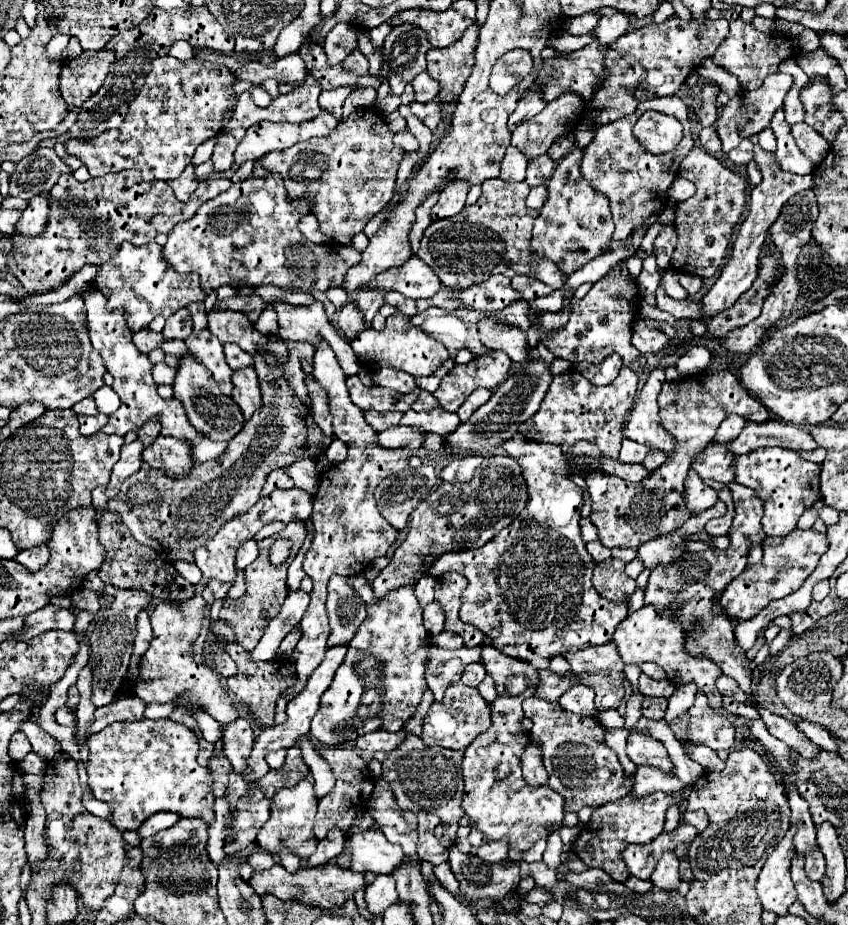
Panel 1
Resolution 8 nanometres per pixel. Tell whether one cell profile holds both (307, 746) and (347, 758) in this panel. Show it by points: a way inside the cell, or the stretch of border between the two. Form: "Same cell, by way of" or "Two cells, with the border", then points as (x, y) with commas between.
Two cells, with the border (318, 745), (317, 754), (320, 754), (320, 757), (325, 762), (328, 762), (335, 777), (335, 785), (332, 791), (319, 800)

